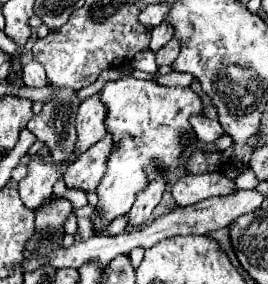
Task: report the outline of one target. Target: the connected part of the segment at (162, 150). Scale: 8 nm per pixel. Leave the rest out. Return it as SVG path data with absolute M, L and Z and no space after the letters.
M132 76L106 82L98 96L106 106L104 124L114 140L114 150L106 162L106 174L96 188L98 204L96 216L92 218L92 228L100 234L108 230L114 218L128 214L136 192L146 188L148 180L144 166L158 166L168 172L168 168L178 164L186 148L184 136L194 134L188 118L202 114L202 102L192 88L168 88L150 80L136 80Z

